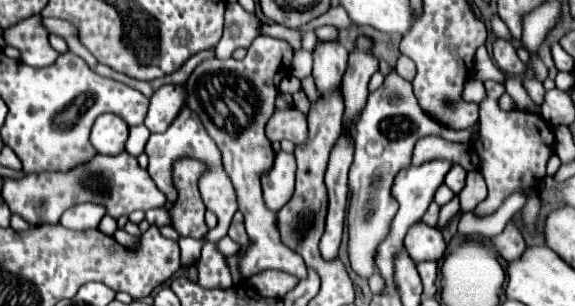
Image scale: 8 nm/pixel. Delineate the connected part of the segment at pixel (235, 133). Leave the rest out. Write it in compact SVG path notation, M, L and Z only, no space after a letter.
M256 38L244 60L218 60L210 58L200 62L186 82L186 106L198 114L206 132L216 142L222 154L222 166L232 180L238 210L244 214L246 232L250 244L240 254L238 272L244 278L260 274L264 270L282 270L296 278L306 276L306 264L302 256L290 252L280 240L274 228L274 212L264 206L260 190L260 174L272 166L274 152L264 134L264 126L274 114L274 100L278 96L278 86L292 68L292 48L284 40L276 38Z

